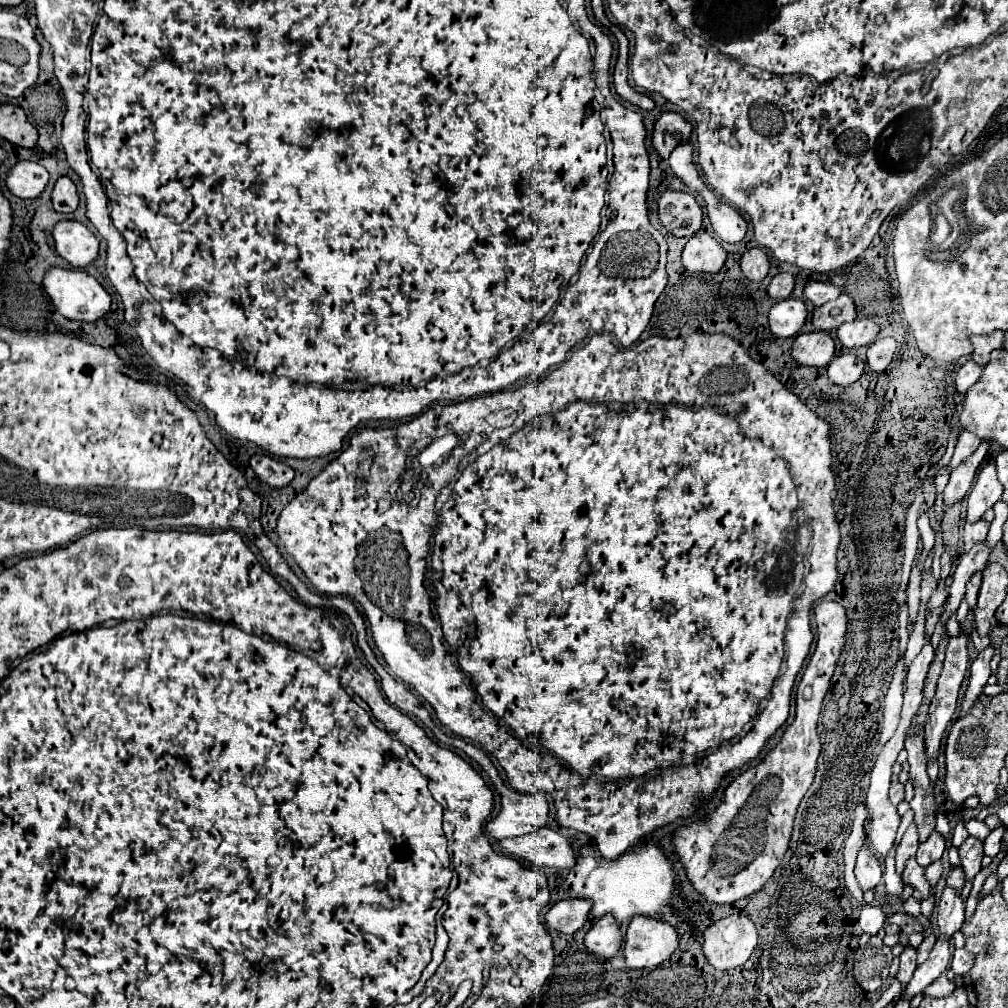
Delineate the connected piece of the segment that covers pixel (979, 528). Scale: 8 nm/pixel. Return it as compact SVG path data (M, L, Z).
M980 519L976 523L964 523L964 529L962 529L962 541L964 541L964 551L970 551L972 545L976 545L978 541L984 541L986 533L988 533L988 527L990 523Z

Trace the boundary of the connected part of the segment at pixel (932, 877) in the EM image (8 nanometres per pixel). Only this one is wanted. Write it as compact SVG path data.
M940 861L926 867L926 881L930 883L930 887L936 887L940 877L942 877L942 863Z

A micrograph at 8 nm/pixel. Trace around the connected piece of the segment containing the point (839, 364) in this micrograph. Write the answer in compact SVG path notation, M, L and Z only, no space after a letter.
M842 353L834 357L828 365L828 377L834 385L850 385L858 381L864 371L864 361L858 359L854 353Z

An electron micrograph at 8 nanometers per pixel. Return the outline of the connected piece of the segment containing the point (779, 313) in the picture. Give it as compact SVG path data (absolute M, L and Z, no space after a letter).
M792 297L782 299L774 303L770 309L770 315L768 315L770 331L776 337L794 337L802 329L806 317L808 317L808 311L804 301L792 299Z

